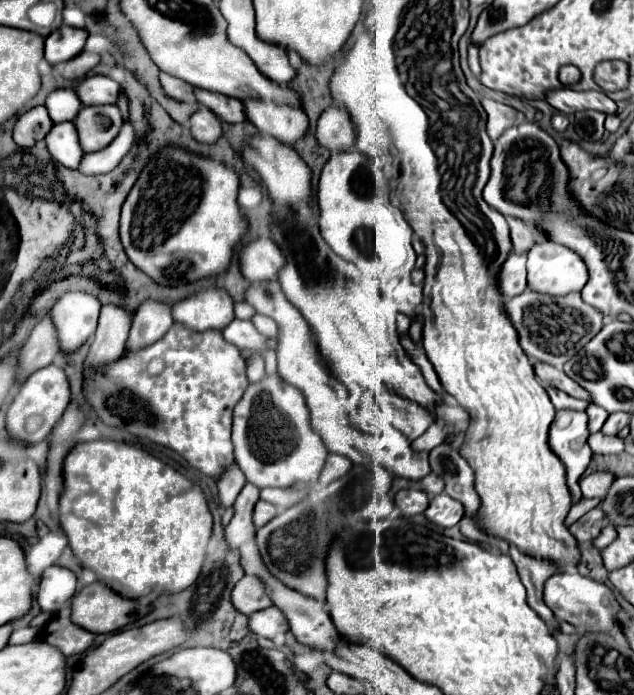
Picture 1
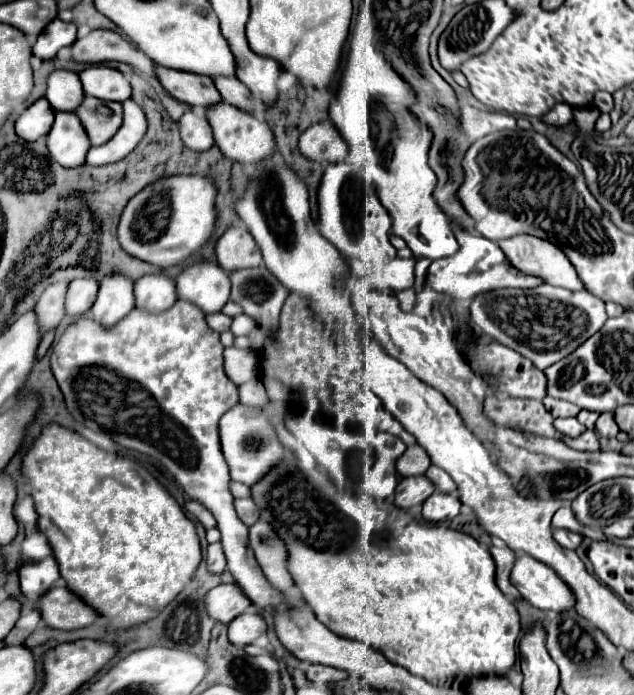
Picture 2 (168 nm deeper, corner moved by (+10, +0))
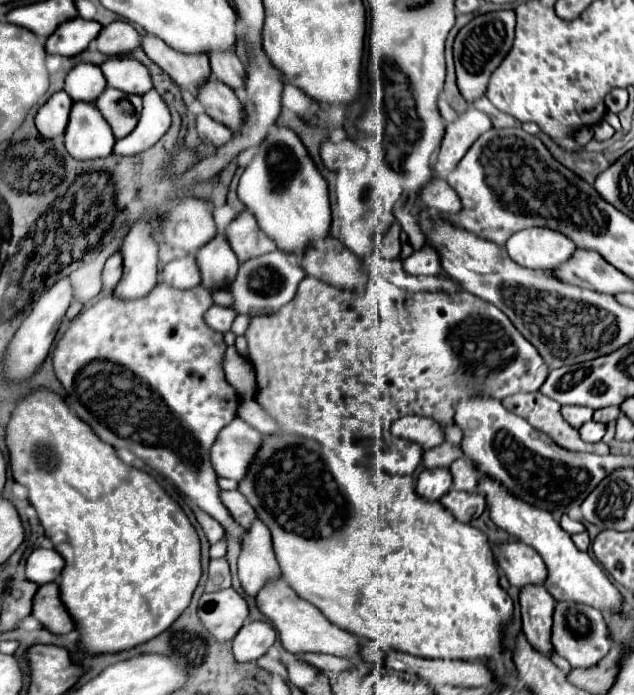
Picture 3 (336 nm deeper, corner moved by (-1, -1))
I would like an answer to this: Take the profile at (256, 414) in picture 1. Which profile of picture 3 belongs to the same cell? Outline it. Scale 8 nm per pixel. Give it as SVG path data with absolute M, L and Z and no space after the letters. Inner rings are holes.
M233 419L227 427L223 427L211 447L211 465L219 477L227 479L243 479L243 471L247 471L247 463L251 455L255 455L255 447L259 447L261 433L247 425L243 419Z

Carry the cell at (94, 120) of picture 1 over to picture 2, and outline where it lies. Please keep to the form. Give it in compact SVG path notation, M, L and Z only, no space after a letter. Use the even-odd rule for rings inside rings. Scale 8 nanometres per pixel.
M84 98L84 102L76 108L76 116L80 118L88 140L92 146L106 144L122 124L122 104L106 102L98 98Z

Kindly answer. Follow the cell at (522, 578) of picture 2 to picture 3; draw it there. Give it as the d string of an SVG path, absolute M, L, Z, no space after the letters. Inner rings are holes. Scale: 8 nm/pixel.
M521 541L501 543L495 561L507 575L509 583L515 587L523 587L527 583L543 585L543 579L547 575L545 563L539 553Z

